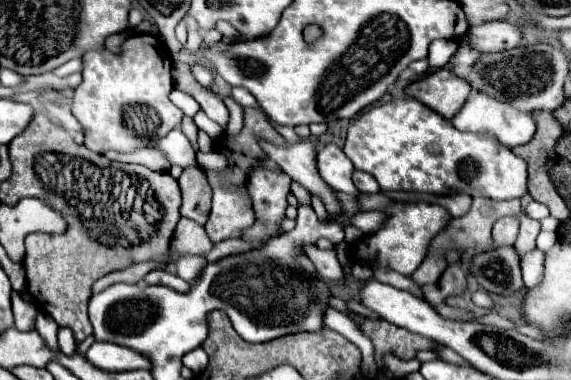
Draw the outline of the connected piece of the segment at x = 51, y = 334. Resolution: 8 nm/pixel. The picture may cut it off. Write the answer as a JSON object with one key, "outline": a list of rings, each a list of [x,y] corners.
{"outline":[[[39,313],[37,315],[37,323],[35,323],[35,329],[41,333],[43,341],[49,345],[49,349],[55,349],[59,351],[59,345],[57,345],[57,325],[55,321],[51,321],[51,317],[47,317],[45,313]]]}

